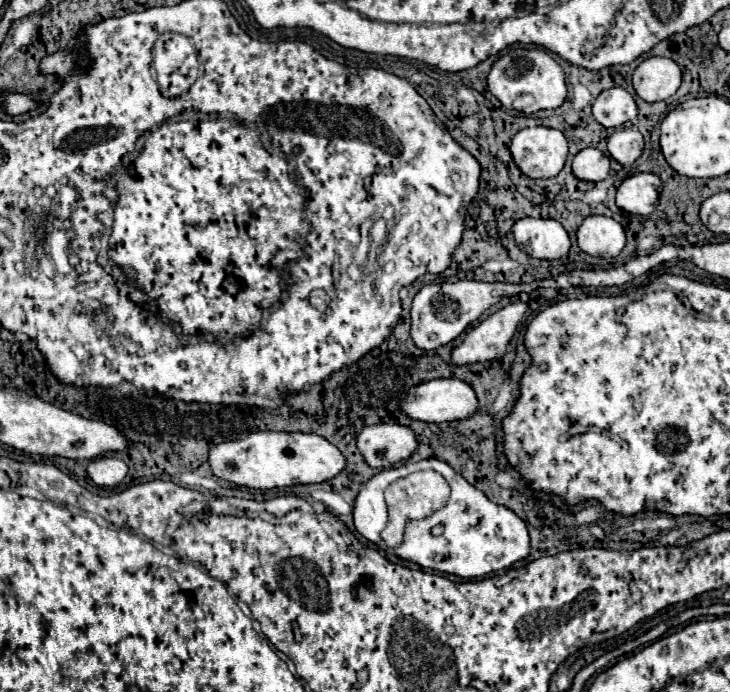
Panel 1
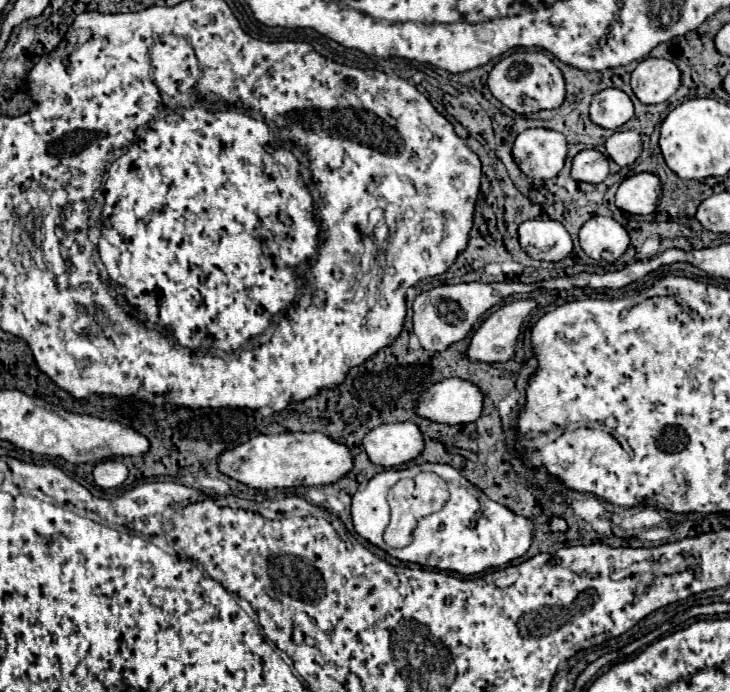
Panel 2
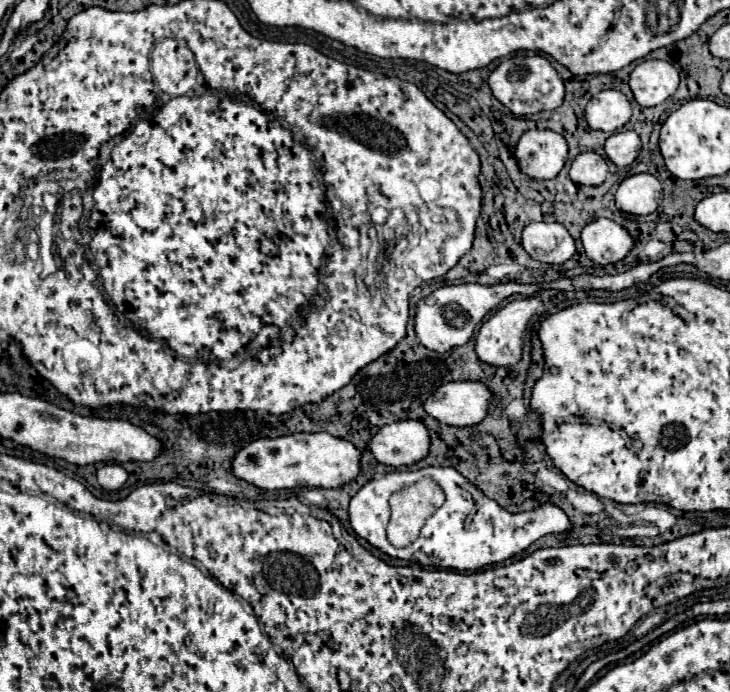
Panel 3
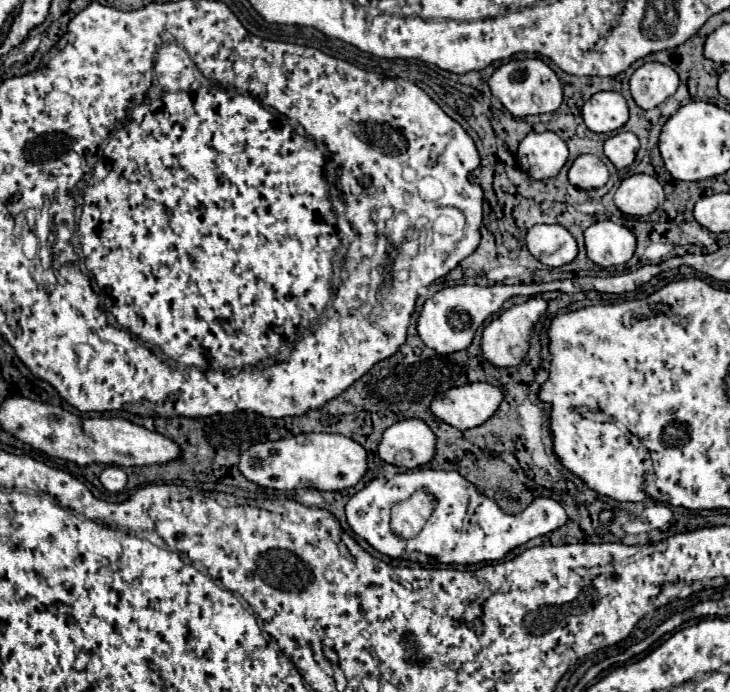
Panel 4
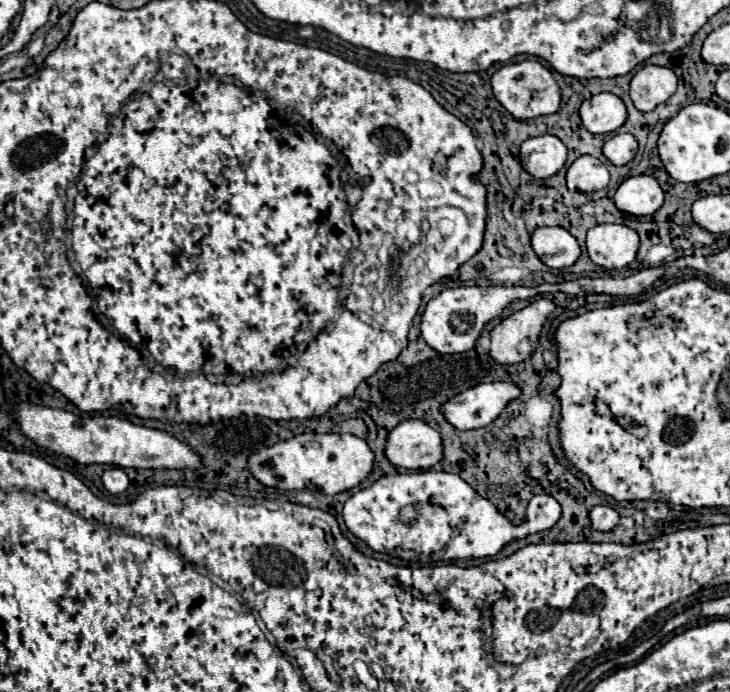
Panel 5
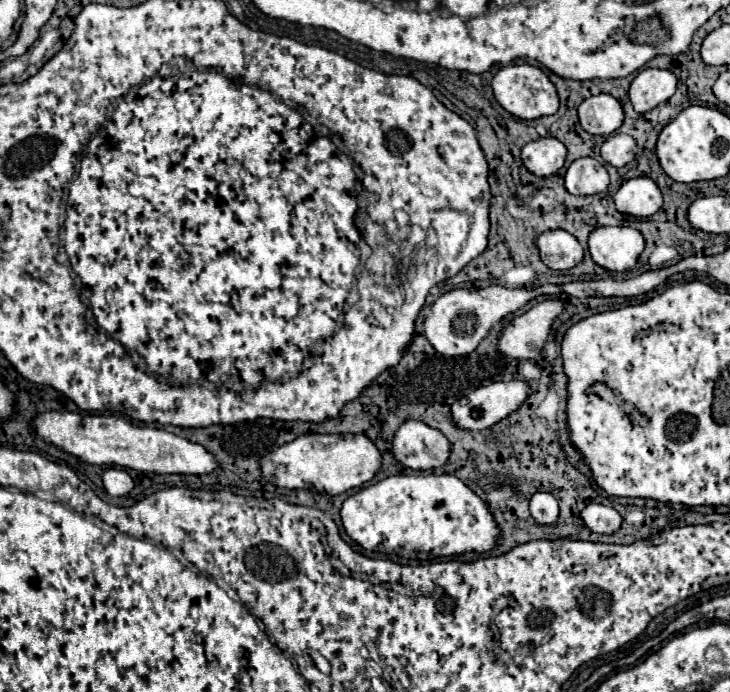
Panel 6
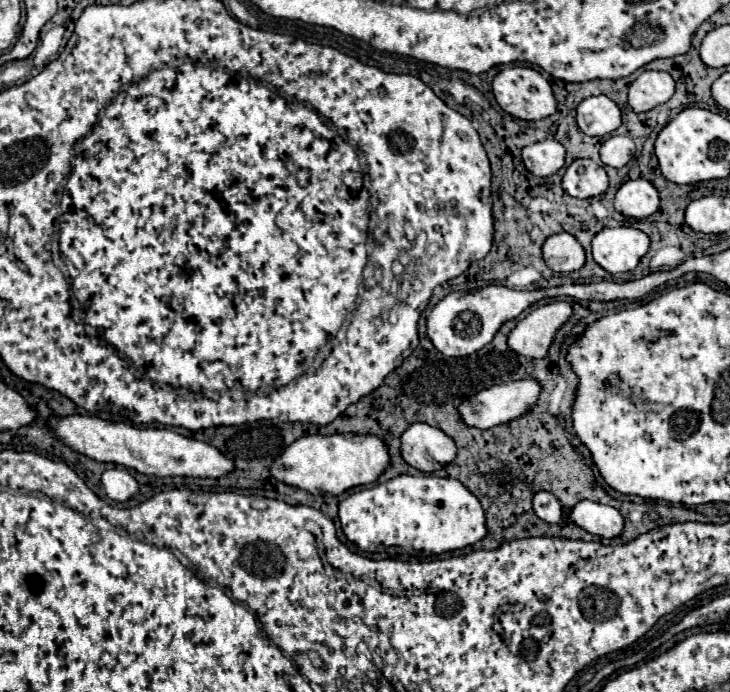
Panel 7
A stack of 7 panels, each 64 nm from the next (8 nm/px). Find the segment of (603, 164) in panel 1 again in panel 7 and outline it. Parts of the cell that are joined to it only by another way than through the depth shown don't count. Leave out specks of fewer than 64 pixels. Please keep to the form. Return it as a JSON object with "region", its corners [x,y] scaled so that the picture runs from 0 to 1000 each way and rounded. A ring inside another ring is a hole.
{"region":[[[805,228],[786,231],[770,257],[770,272],[775,280],[786,286],[808,286],[830,277],[833,272],[833,251],[830,246]]]}

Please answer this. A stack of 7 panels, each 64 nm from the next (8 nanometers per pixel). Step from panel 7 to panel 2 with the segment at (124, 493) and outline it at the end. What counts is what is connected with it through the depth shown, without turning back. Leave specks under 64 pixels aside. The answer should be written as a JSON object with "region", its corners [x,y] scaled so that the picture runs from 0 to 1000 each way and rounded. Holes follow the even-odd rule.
{"region":[[[140,665],[129,673],[126,679],[126,688],[129,688],[129,697],[137,702],[137,705],[159,705],[164,702],[173,688],[175,688],[175,676],[164,668],[164,665]]]}

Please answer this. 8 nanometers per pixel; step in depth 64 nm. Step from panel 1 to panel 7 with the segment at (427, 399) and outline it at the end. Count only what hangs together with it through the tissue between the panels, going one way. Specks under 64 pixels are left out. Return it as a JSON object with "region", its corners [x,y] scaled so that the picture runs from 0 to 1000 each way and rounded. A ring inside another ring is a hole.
{"region":[[[707,549],[707,552],[693,552],[693,555],[682,555],[666,564],[658,564],[655,569],[644,572],[641,578],[636,578],[627,587],[627,598],[633,604],[633,610],[638,616],[647,618],[677,618],[682,613],[693,613],[710,601],[715,601],[734,578],[740,569],[740,555],[734,549]]]}

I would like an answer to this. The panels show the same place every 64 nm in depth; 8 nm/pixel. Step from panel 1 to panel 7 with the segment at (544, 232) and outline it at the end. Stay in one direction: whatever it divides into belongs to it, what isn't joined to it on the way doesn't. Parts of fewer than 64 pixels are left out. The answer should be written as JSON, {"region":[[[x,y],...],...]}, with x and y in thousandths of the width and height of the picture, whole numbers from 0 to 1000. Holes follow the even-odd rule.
{"region":[[[778,335],[751,341],[742,353],[742,370],[745,370],[748,384],[759,393],[786,393],[797,387],[803,376],[800,358]]]}

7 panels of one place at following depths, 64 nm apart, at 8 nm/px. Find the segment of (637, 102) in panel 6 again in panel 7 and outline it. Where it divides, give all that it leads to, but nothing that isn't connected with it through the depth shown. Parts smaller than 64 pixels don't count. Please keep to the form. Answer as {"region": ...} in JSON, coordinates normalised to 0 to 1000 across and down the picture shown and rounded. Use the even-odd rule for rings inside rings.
{"region":[[[882,101],[860,133],[860,150],[868,162],[888,162],[901,150],[910,150],[923,136],[923,113],[915,104]]]}

